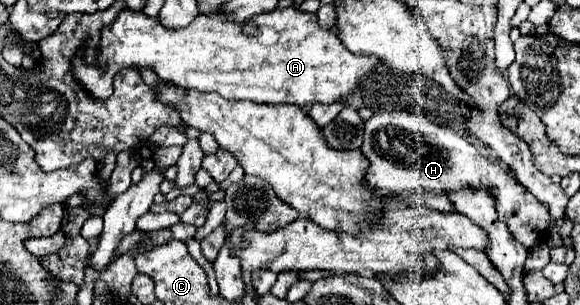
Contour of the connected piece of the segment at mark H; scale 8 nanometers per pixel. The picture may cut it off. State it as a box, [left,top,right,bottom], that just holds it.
[362,111,552,249]

